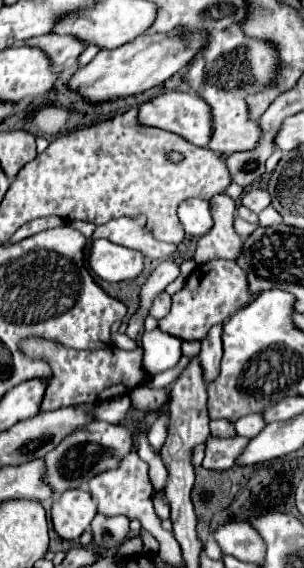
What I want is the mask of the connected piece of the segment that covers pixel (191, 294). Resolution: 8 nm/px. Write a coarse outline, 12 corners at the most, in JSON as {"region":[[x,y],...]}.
{"region":[[212,260],[172,296],[158,328],[202,340],[250,300],[246,272]]}

